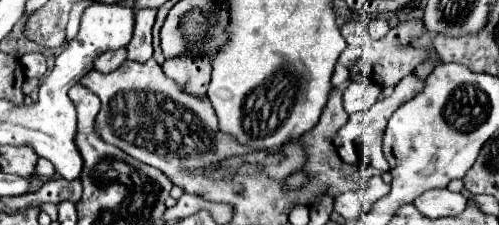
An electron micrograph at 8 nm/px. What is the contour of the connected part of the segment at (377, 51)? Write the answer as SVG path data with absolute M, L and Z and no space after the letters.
M354 18L354 20L348 20L348 22L342 22L340 24L340 32L346 40L346 50L340 54L338 58L338 64L350 68L350 66L356 66L360 74L364 74L366 78L372 78L376 84L384 84L384 86L390 86L390 84L398 84L404 76L412 74L414 68L418 64L424 62L426 58L426 50L420 50L420 48L412 48L412 40L420 38L422 32L424 32L424 24L420 18L412 18L412 20L404 20L404 22L398 22L384 38L380 40L372 40L370 34L368 34L368 20L366 18Z

